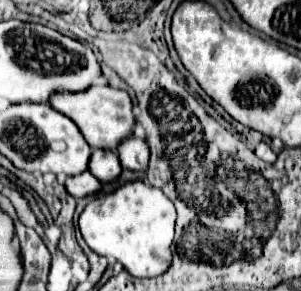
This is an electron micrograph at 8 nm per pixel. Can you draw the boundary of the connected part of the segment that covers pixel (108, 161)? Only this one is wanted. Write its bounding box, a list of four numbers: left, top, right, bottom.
[88,150,122,184]

